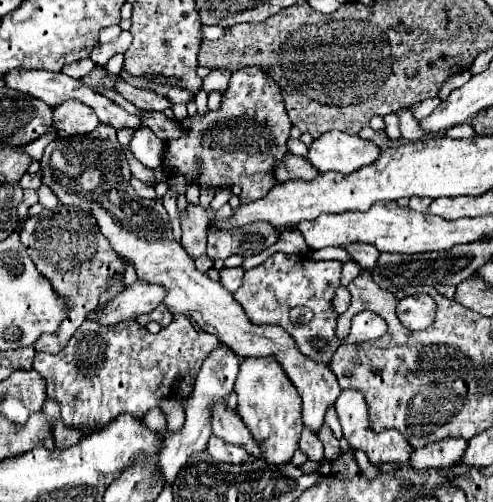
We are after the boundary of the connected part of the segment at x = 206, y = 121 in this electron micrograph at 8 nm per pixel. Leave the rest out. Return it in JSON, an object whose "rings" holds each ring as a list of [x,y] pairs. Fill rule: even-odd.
{"rings":[[[250,66],[232,74],[230,86],[222,98],[222,108],[216,112],[206,112],[204,116],[196,114],[182,122],[188,128],[186,138],[168,140],[164,152],[164,166],[170,174],[178,170],[180,174],[194,180],[198,174],[198,158],[202,160],[200,186],[226,188],[238,184],[242,188],[242,204],[264,198],[268,190],[276,184],[272,170],[276,162],[288,154],[286,140],[290,136],[290,118],[284,108],[280,88],[264,74],[262,68]]]}

